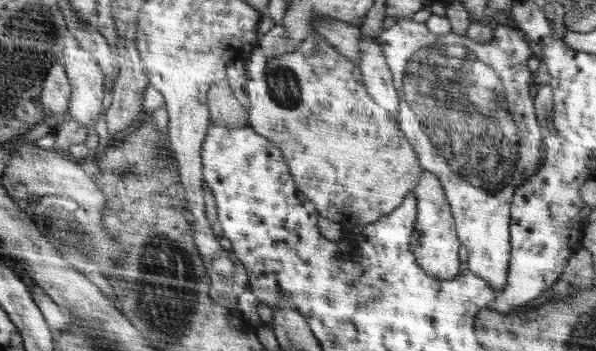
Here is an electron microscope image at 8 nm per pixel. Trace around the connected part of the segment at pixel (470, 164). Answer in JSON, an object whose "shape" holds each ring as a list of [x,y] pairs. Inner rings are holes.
{"shape":[[[412,18],[398,19],[390,28],[383,29],[376,38],[382,53],[385,55],[386,64],[392,74],[395,90],[399,95],[399,126],[404,137],[411,143],[417,155],[420,168],[423,172],[436,174],[441,181],[446,199],[448,200],[455,224],[456,235],[461,246],[465,246],[468,252],[469,271],[487,282],[489,288],[495,292],[501,292],[507,286],[508,265],[510,260],[510,208],[515,189],[532,177],[540,168],[540,142],[542,141],[541,126],[534,109],[534,98],[529,93],[530,70],[527,60],[533,53],[529,47],[526,34],[517,28],[510,20],[503,19],[493,25],[493,36],[489,42],[480,43],[471,40],[467,36],[458,35],[452,31],[446,35],[438,35],[429,32],[429,29],[421,22]]]}

